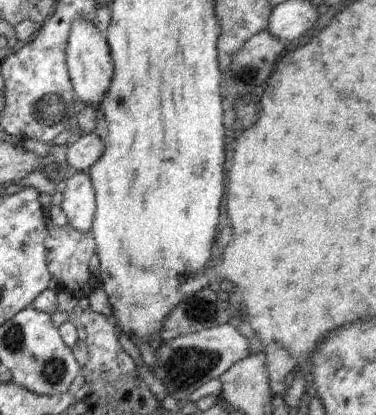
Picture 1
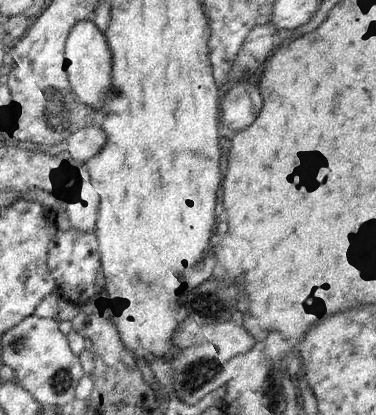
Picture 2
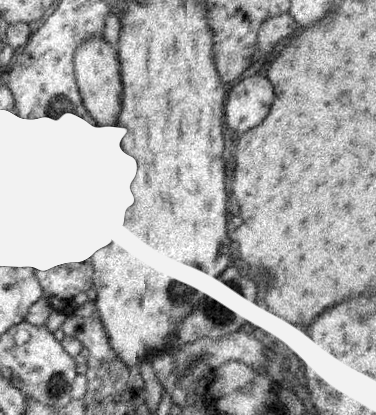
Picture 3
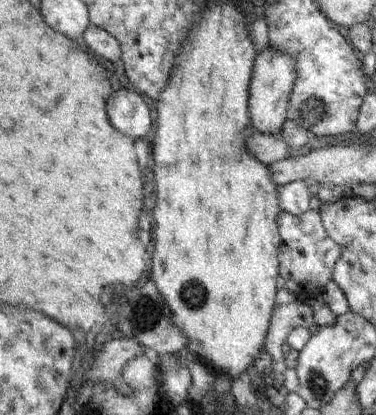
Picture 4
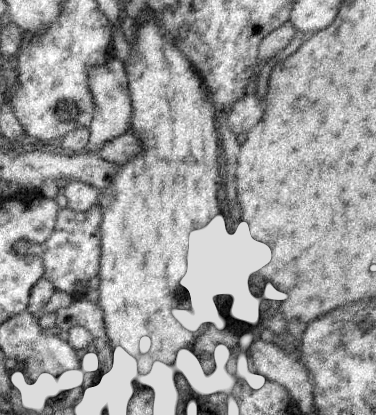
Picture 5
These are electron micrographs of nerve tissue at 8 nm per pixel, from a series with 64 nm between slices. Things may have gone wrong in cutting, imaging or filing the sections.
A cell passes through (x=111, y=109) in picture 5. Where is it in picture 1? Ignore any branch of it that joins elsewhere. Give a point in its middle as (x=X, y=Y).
(x=90, y=64)

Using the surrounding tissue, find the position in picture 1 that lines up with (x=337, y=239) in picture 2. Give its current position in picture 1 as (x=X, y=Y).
(x=342, y=246)

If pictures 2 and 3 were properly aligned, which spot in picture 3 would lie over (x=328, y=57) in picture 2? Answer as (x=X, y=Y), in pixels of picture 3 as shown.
(x=337, y=51)

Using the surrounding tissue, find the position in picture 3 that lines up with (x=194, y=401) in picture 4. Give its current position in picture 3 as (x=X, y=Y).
(x=176, y=395)

